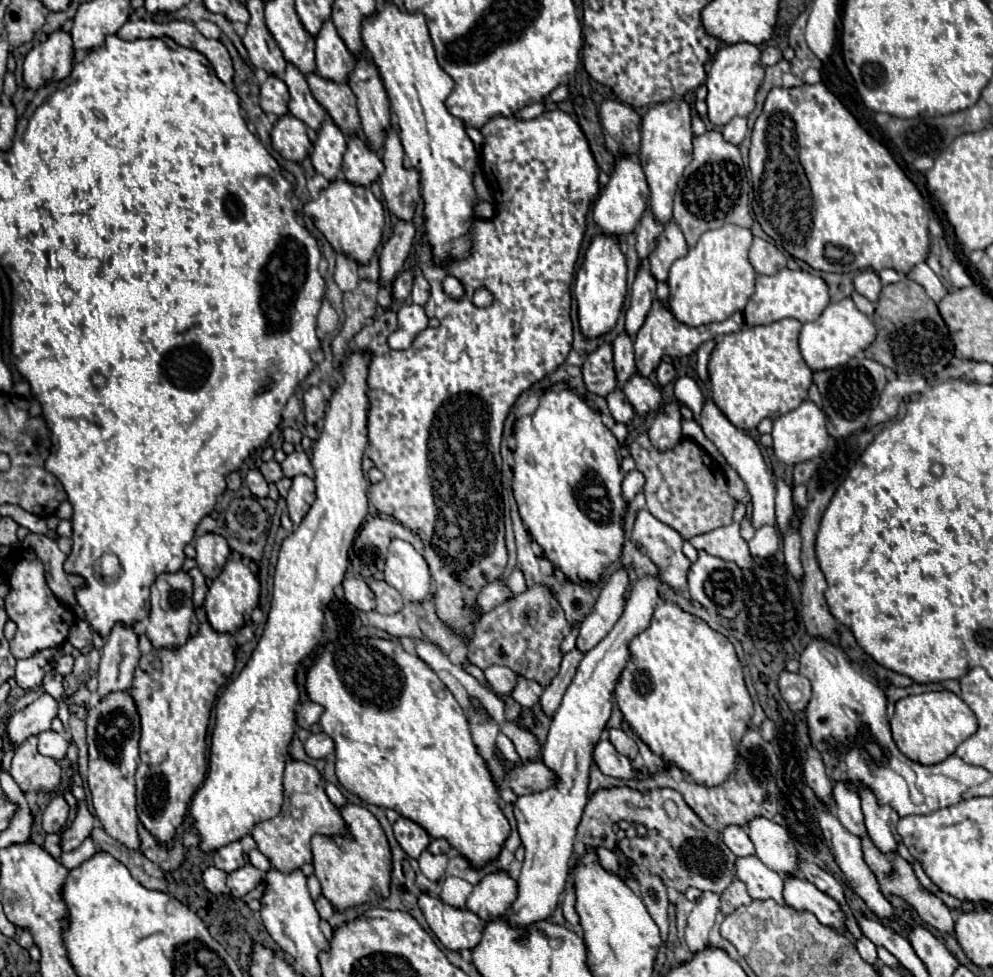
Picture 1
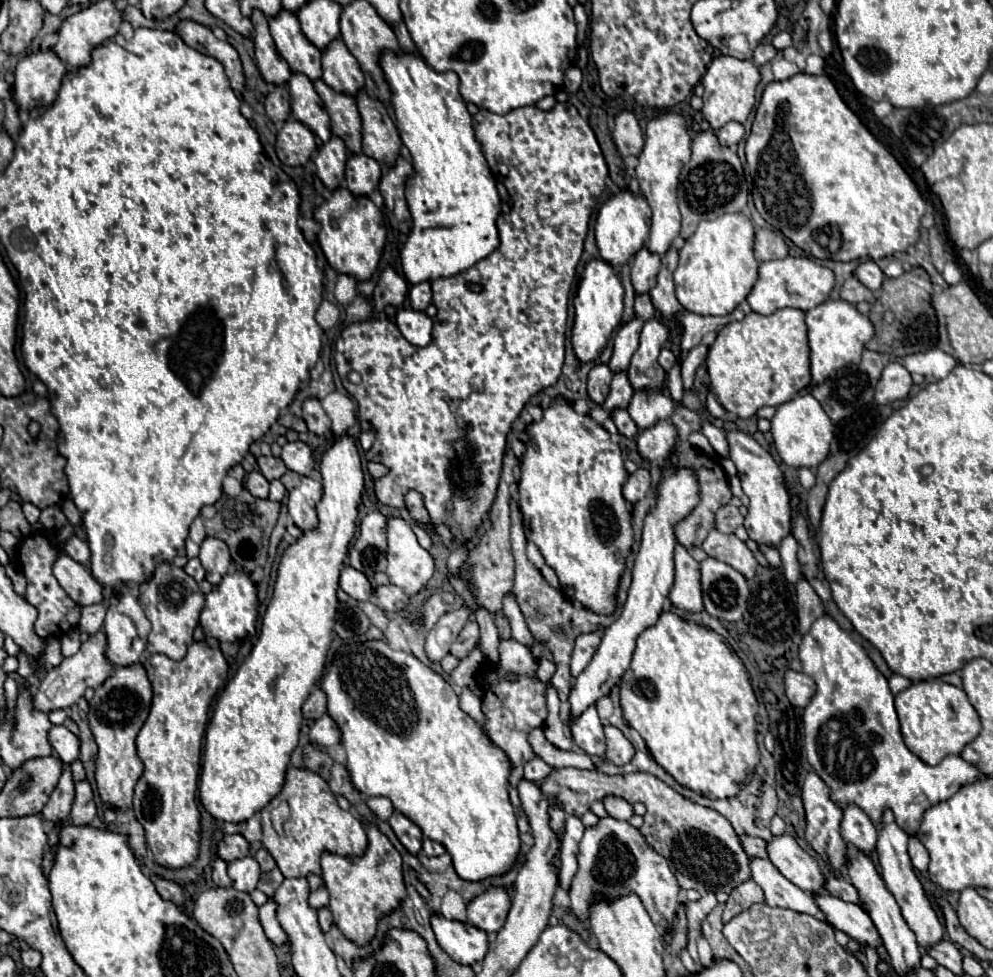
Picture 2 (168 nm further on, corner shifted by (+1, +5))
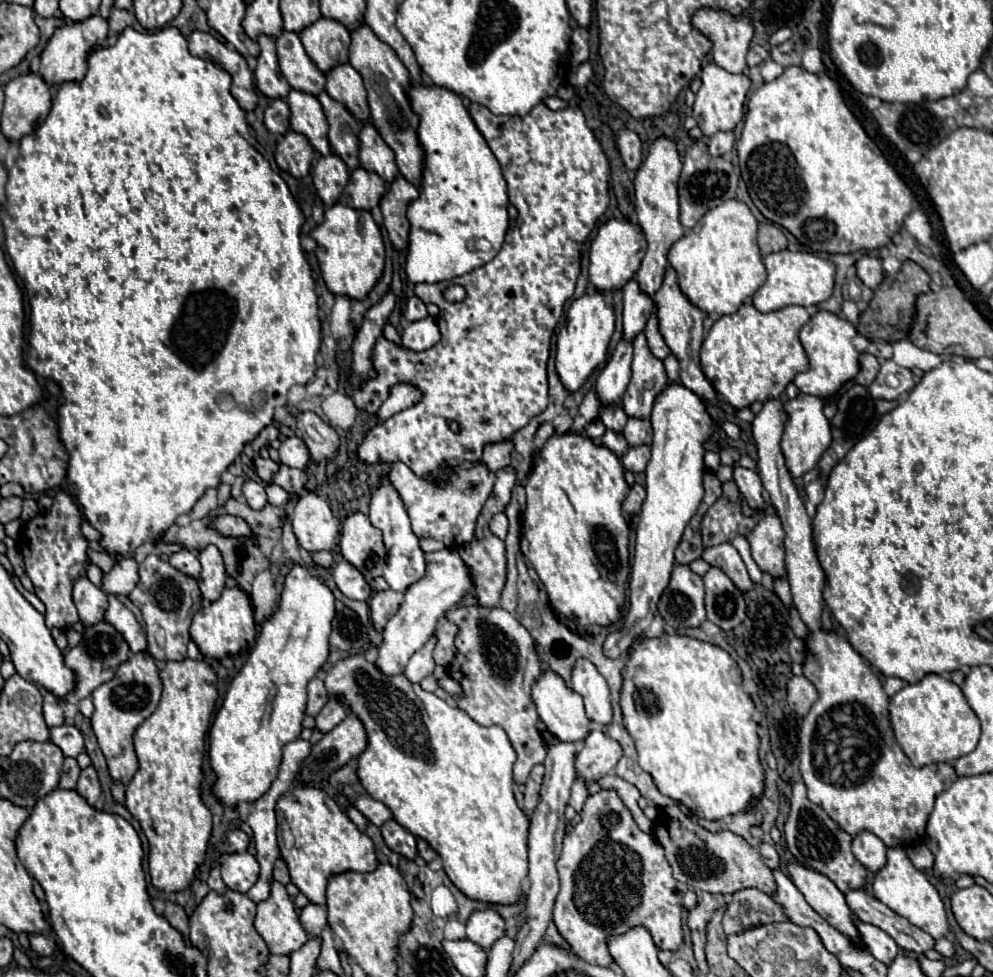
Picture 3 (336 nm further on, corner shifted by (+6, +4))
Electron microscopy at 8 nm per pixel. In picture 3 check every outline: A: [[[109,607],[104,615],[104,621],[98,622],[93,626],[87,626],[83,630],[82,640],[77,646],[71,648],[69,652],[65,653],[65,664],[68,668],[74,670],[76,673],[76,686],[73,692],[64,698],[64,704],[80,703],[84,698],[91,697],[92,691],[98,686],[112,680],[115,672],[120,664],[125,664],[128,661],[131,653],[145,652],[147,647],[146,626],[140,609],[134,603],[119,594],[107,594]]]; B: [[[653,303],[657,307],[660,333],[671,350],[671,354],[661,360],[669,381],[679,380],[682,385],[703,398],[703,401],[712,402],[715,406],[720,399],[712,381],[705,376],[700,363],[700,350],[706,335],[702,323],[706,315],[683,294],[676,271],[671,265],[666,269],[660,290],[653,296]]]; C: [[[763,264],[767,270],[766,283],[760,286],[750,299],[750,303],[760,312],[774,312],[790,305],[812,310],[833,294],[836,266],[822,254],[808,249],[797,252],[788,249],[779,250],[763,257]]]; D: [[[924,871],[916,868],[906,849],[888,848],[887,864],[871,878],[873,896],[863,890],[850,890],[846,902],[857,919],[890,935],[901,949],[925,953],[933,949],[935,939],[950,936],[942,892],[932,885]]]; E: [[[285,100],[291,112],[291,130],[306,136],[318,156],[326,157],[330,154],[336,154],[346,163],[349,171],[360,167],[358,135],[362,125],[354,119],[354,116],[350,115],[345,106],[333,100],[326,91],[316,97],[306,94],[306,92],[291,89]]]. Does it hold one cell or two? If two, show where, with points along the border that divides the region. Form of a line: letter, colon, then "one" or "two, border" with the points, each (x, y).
A: two, border (104, 621), (108, 621), (121, 634), (131, 652)
B: two, border (671, 354), (678, 363), (679, 379)
C: one
D: two, border (873, 896), (904, 917), (935, 938)
E: two, border (317, 97), (328, 125), (327, 141), (329, 149), (333, 153)

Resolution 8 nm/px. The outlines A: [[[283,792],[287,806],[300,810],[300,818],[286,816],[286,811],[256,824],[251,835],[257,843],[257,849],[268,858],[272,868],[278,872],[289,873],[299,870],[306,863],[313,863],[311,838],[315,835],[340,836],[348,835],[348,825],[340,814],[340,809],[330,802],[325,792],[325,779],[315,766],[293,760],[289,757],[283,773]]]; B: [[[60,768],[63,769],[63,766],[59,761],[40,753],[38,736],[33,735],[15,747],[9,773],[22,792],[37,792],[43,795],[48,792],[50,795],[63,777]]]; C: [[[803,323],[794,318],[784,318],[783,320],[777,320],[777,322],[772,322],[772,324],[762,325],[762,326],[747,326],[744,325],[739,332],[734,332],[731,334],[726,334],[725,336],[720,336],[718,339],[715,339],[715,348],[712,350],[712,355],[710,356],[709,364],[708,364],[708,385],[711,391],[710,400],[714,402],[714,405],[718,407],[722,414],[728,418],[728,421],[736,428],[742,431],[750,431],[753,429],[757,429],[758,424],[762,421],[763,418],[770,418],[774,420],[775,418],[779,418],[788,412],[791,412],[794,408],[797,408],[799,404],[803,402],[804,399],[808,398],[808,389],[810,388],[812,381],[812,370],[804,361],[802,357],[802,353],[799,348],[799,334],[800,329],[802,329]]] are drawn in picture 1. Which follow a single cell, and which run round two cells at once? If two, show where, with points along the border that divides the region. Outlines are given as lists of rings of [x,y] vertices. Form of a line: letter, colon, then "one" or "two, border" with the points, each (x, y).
A: one
B: one
C: one

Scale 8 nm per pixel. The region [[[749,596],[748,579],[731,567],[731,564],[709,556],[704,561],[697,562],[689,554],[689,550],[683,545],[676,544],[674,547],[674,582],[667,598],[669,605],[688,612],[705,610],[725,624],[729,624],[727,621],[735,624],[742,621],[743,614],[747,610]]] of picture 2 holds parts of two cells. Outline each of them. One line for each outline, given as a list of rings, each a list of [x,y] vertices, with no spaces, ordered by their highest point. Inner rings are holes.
[[[683,545],[674,547],[674,582],[667,601],[688,612],[704,610],[700,587],[700,562],[695,561]]]
[[[707,557],[700,562],[704,610],[725,624],[742,621],[748,606],[748,579],[731,564]]]

